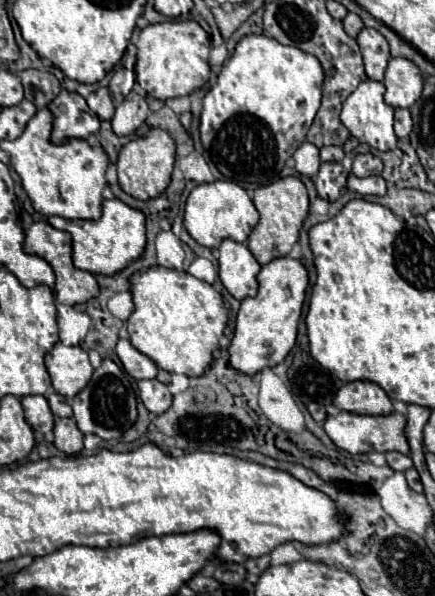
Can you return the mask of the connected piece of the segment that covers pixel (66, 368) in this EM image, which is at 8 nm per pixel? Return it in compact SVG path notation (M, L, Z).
M57 342L45 356L45 366L57 394L73 398L87 386L93 374L89 354L79 346L65 346Z

